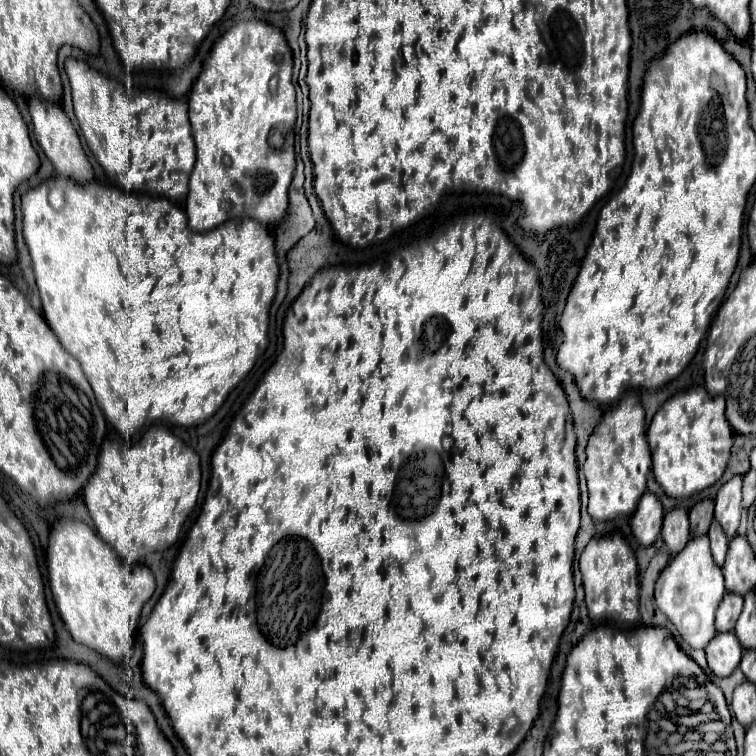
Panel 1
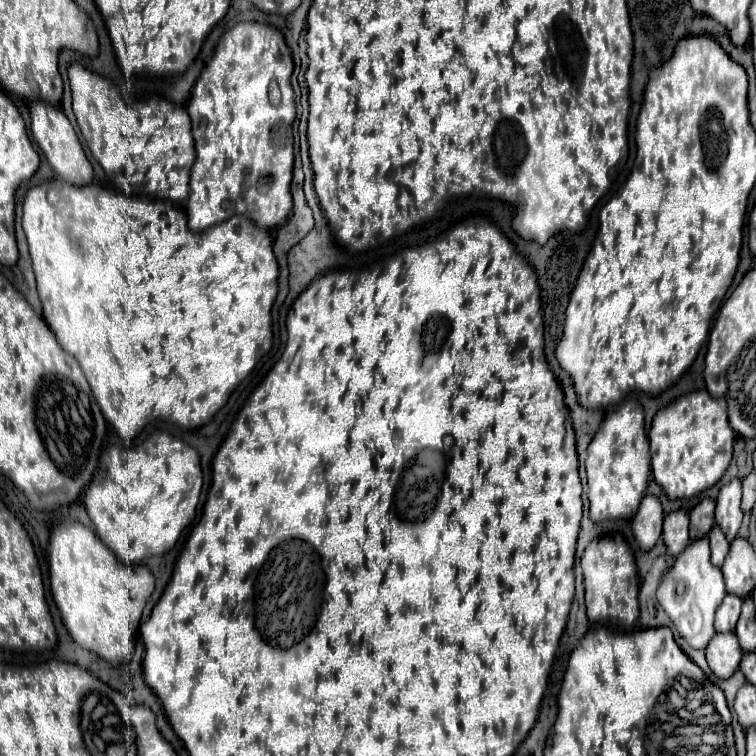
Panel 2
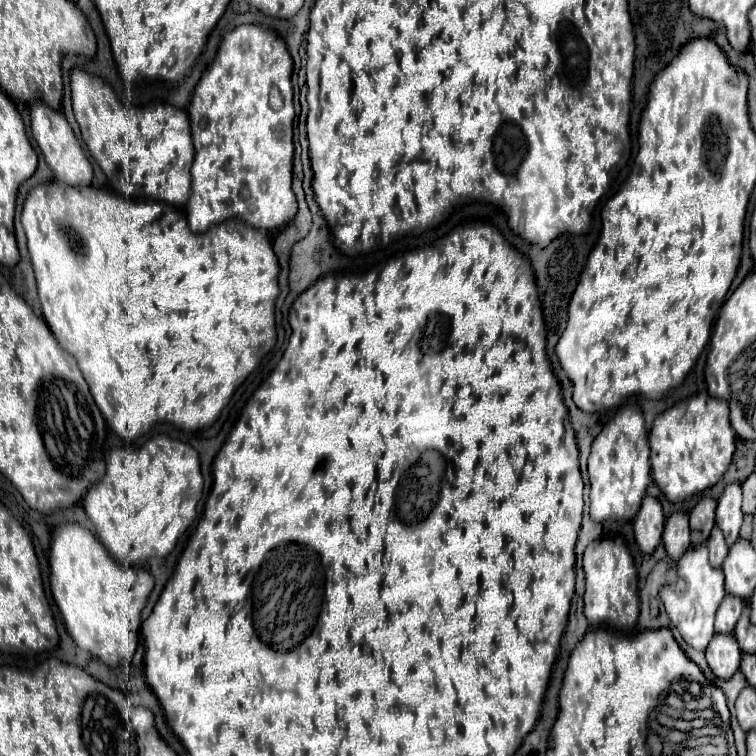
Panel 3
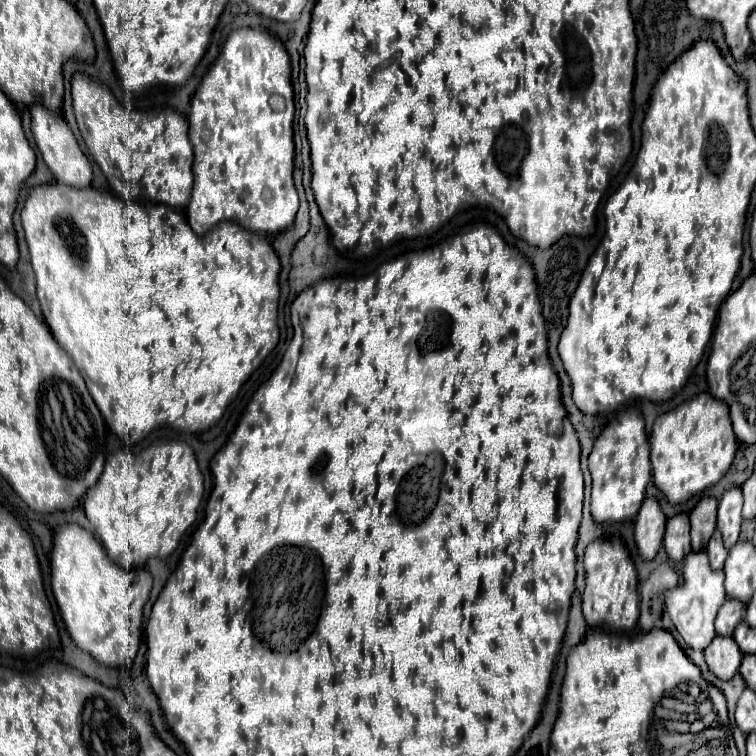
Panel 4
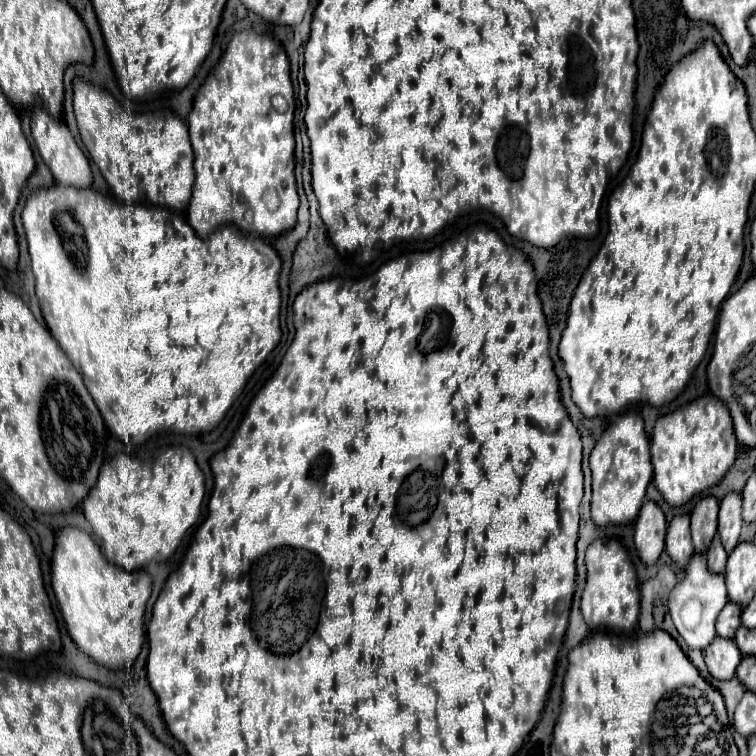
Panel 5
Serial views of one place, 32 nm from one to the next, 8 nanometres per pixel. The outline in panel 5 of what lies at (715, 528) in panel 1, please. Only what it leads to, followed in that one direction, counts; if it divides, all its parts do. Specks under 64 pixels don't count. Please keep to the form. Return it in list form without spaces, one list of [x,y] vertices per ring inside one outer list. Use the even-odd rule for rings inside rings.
[[[718,534],[714,536],[714,540],[712,540],[712,544],[710,544],[706,556],[708,556],[708,568],[710,568],[712,572],[722,572],[722,570],[724,570],[724,566],[726,566],[726,558],[728,558],[728,552],[724,550],[722,540],[720,540]]]

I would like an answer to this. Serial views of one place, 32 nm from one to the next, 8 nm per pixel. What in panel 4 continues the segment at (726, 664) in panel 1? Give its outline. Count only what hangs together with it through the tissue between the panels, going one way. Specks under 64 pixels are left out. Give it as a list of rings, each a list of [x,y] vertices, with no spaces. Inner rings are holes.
[[[720,634],[704,650],[704,656],[710,672],[720,680],[730,680],[738,672],[742,660],[742,652],[736,648],[736,640],[732,640],[732,636]]]

